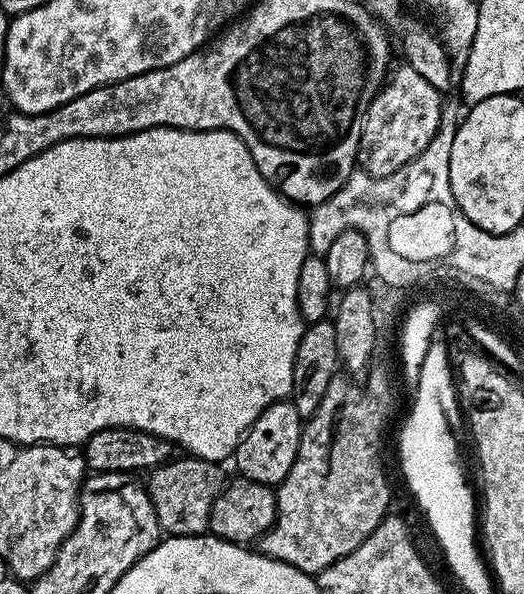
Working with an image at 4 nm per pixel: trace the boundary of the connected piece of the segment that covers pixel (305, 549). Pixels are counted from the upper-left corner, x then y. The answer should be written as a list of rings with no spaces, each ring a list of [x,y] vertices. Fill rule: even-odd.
[[[372,373],[364,378],[365,385],[344,381],[341,375],[333,377],[331,383],[327,383],[323,403],[319,403],[319,407],[304,422],[295,463],[291,463],[291,471],[287,471],[275,489],[277,522],[259,542],[260,552],[266,557],[316,575],[331,567],[331,563],[343,559],[343,555],[351,555],[351,551],[355,551],[355,547],[359,547],[390,512],[389,481],[385,478],[385,465],[381,462],[381,436],[385,433],[385,420],[389,417],[393,393],[383,374]]]

